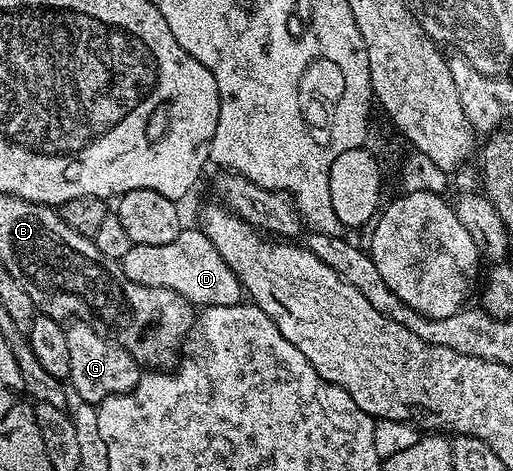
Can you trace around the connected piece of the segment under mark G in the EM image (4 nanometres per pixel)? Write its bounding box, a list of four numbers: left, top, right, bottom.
[66,320,141,404]

